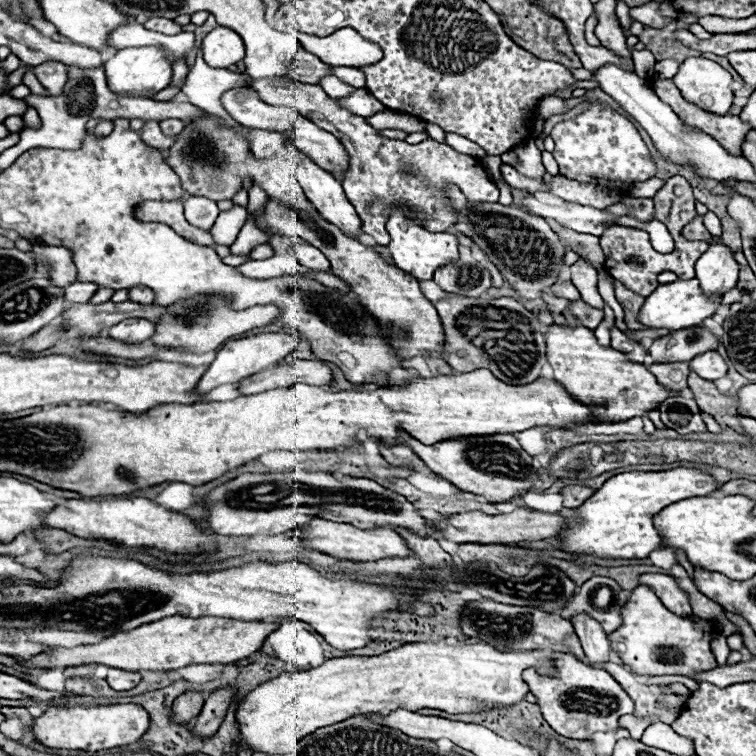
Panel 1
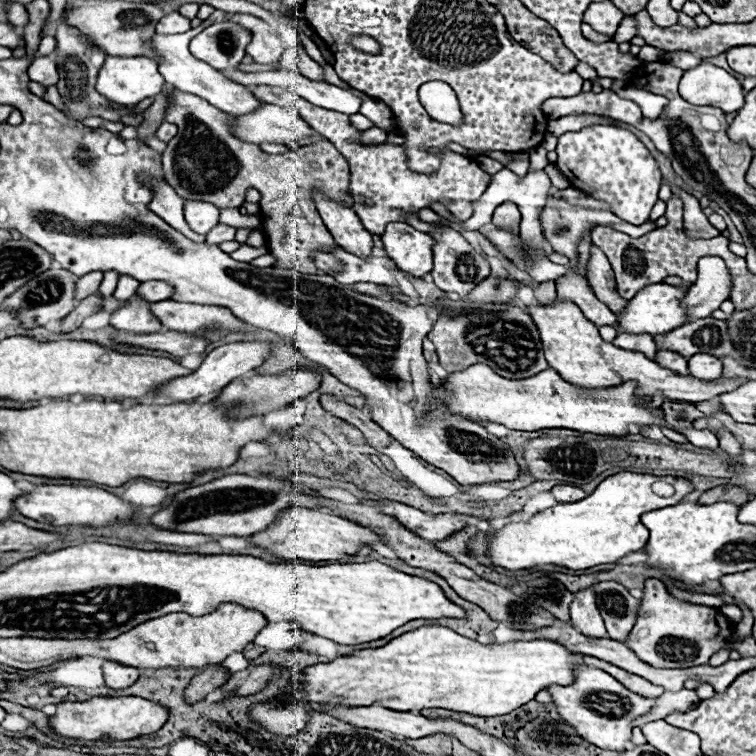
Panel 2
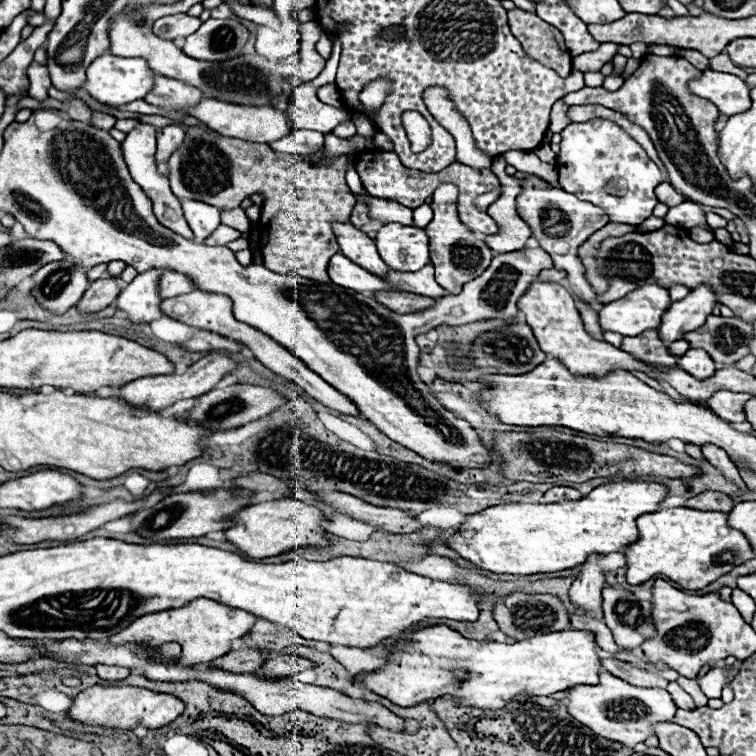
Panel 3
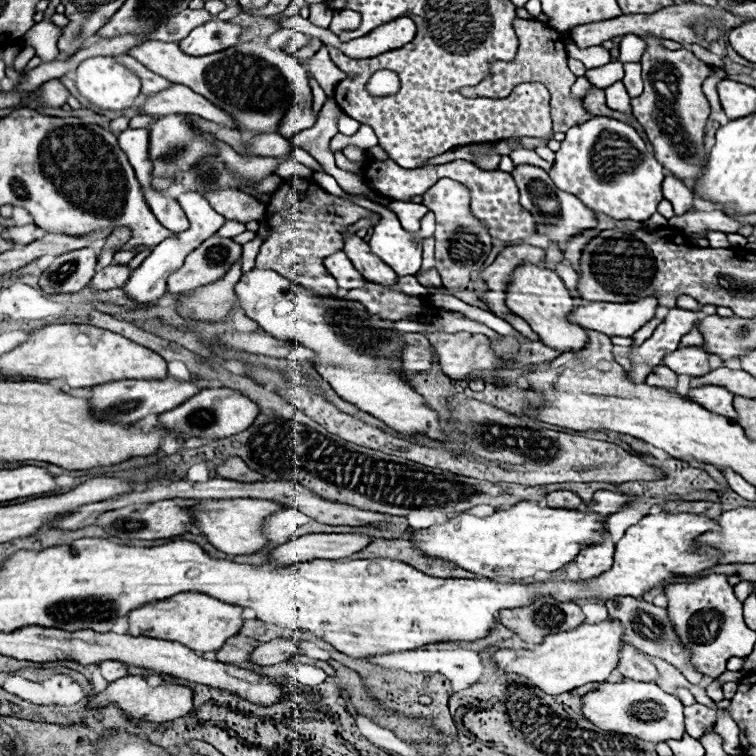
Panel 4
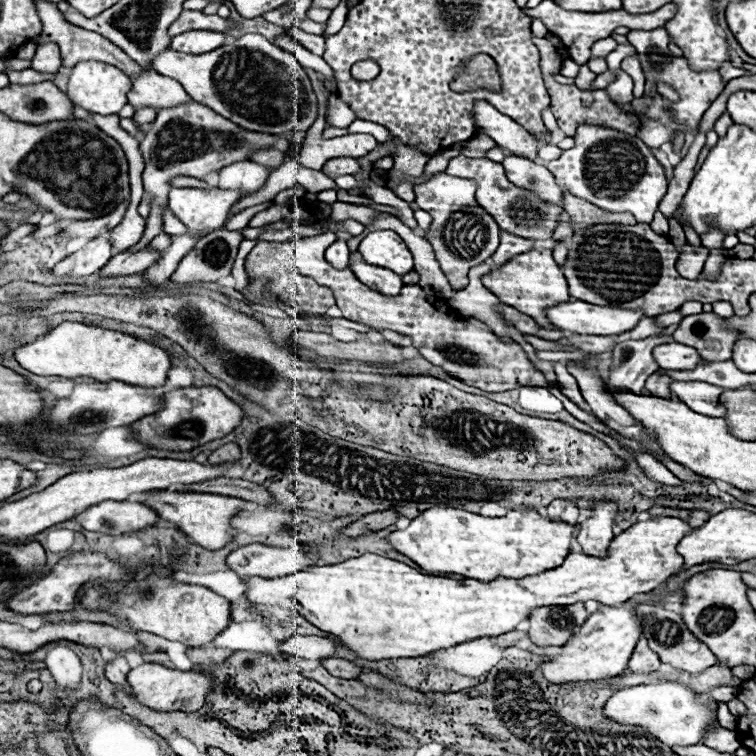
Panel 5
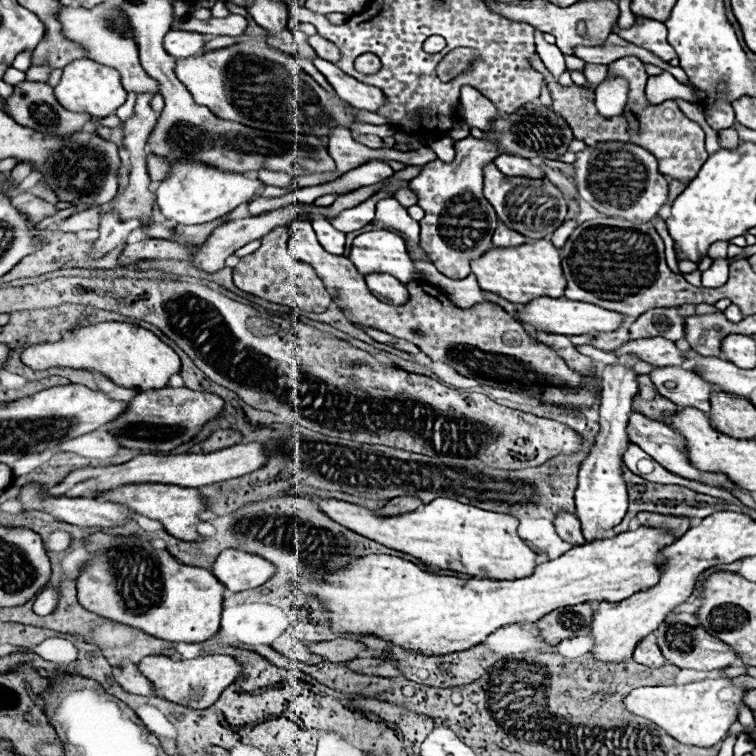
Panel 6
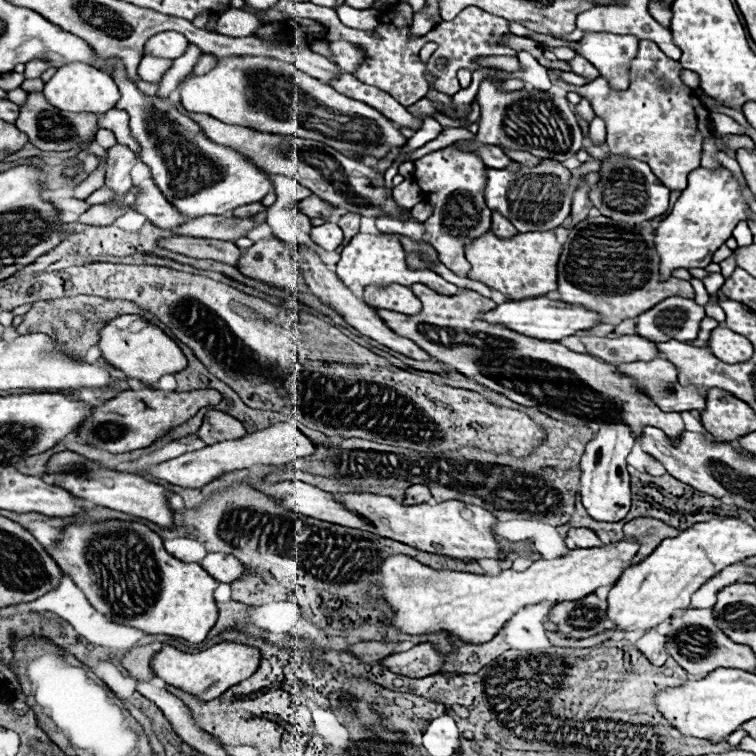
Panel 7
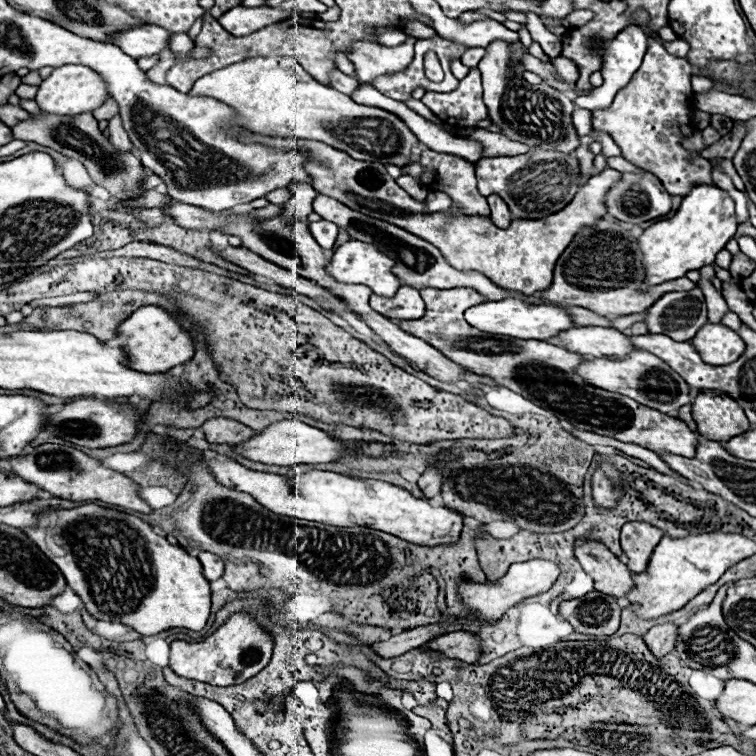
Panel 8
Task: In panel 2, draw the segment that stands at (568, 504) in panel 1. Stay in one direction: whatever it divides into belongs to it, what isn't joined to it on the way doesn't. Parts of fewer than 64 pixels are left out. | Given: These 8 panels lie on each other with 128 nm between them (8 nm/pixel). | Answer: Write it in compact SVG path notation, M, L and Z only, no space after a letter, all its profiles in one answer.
M554 486L550 490L550 494L558 500L558 502L572 502L572 500L582 500L586 496L586 492L582 488L576 486Z

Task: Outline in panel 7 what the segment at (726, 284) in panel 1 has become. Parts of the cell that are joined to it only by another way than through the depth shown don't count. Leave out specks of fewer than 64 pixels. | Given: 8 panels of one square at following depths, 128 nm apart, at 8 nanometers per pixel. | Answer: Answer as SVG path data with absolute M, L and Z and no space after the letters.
M624 424L600 426L596 438L592 438L582 456L582 480L580 494L582 504L594 520L622 520L630 508L630 476L626 470L626 456L634 446L634 436Z

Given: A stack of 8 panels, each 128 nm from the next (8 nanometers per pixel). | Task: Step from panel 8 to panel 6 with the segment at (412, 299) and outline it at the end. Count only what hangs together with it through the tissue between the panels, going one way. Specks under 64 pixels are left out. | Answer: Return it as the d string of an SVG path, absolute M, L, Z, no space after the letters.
M366 276L366 284L368 284L368 290L378 300L384 300L386 304L400 306L400 304L406 304L410 298L406 286L392 276Z

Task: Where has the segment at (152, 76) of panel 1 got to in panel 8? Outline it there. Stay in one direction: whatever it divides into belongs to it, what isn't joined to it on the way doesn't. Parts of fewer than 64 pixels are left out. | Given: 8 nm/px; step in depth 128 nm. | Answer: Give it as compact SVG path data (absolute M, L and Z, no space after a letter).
M62 66L62 68L56 68L46 80L42 80L34 100L42 112L74 116L82 112L92 112L92 108L98 108L106 98L108 98L108 90L104 80L88 66Z

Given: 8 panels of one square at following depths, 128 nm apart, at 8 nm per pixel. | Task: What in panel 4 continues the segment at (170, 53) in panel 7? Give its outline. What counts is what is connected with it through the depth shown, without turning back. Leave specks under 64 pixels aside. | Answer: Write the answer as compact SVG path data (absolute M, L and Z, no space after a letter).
M212 20L208 24L194 28L184 40L178 42L178 46L190 56L206 56L234 46L238 42L240 32L242 28L236 24Z

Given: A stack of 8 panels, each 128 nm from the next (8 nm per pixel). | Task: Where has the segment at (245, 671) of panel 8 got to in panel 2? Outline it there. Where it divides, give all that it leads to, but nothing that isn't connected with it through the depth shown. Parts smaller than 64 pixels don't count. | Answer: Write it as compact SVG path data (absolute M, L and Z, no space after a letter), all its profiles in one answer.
M94 696L84 702L60 702L58 712L50 718L50 728L68 738L82 740L132 740L144 734L158 732L168 720L168 708L140 696Z

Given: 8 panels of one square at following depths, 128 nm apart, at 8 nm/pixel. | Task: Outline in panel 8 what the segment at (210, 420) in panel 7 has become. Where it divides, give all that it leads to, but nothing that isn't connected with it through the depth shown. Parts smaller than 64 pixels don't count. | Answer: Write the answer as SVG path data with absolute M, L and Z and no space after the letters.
M228 418L206 420L202 428L206 434L206 440L216 442L216 444L242 444L258 434L256 430L244 426L236 420L228 420Z

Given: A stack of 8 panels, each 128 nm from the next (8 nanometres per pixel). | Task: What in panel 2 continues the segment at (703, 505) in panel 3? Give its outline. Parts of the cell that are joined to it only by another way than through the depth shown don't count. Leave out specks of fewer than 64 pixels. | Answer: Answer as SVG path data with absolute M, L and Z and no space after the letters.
M716 486L712 490L706 490L700 498L698 504L712 504L712 502L732 502L736 506L744 504L744 500L750 500L750 492L738 486Z

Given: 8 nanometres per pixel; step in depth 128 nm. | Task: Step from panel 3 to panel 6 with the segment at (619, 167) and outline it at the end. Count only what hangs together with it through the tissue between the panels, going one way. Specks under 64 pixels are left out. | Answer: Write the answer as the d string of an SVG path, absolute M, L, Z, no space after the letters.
M604 142L598 146L588 146L586 150L578 152L574 170L580 198L610 218L624 218L644 224L650 222L668 200L668 182L664 176L660 176L656 158L636 144Z

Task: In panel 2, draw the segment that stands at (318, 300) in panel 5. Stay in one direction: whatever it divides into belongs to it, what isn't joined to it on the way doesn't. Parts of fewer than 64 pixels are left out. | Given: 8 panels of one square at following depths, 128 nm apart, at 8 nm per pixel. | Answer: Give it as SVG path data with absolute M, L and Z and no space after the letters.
M168 84L164 86L164 90L168 90L168 98L170 98L168 108L166 108L166 112L164 112L164 120L166 120L166 122L174 122L174 124L178 126L178 136L174 136L174 140L168 142L168 148L166 148L164 156L162 156L162 166L164 166L166 182L168 182L168 184L178 192L178 196L182 196L184 200L202 200L202 202L210 202L210 204L214 204L214 206L218 206L218 208L240 208L242 202L244 202L246 192L248 192L250 188L256 188L256 190L262 194L262 216L264 216L264 228L262 228L262 232L264 232L264 236L266 236L270 254L276 258L276 264L274 264L274 266L276 266L276 268L296 268L296 270L300 270L300 272L304 272L304 274L316 274L318 268L316 268L312 256L318 254L318 252L322 252L324 248L334 248L336 242L332 240L332 234L328 232L328 228L324 226L324 222L322 222L322 218L320 218L320 214L318 214L318 210L316 210L314 194L320 194L320 196L324 196L326 200L332 200L332 202L342 204L342 206L346 206L346 208L350 208L350 206L354 204L354 198L352 198L352 194L350 194L350 168L348 168L346 158L344 158L344 156L336 150L336 146L334 146L332 142L328 142L328 140L318 140L318 142L314 142L314 144L310 144L310 146L296 148L296 150L292 150L292 152L288 152L288 154L276 154L276 156L274 156L274 154L266 154L266 152L260 150L260 146L242 142L242 140L238 140L236 136L232 136L230 130L228 130L228 116L226 116L224 112L220 112L218 108L212 108L212 104L208 104L206 100L202 100L202 98L198 98L198 96L194 96L194 94L180 92L180 90L176 90L176 88L168 88Z

